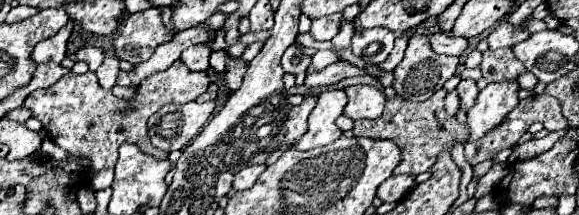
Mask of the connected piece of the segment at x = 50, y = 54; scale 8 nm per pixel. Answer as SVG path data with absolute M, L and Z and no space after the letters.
M68 21L68 25L62 27L62 31L58 31L54 37L46 39L44 43L38 43L34 47L34 53L32 53L32 59L40 65L40 63L48 63L48 61L54 61L54 63L60 63L64 57L66 57L66 43L70 39L70 33L74 29L74 21Z

